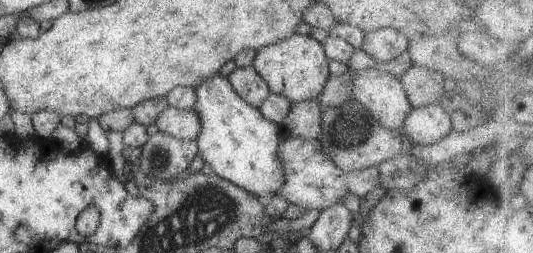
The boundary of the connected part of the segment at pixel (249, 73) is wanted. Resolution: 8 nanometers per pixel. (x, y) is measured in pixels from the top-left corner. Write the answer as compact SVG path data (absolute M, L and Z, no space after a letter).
M254 66L236 68L229 76L228 81L234 91L252 107L260 107L260 104L271 94L268 84L254 69Z

